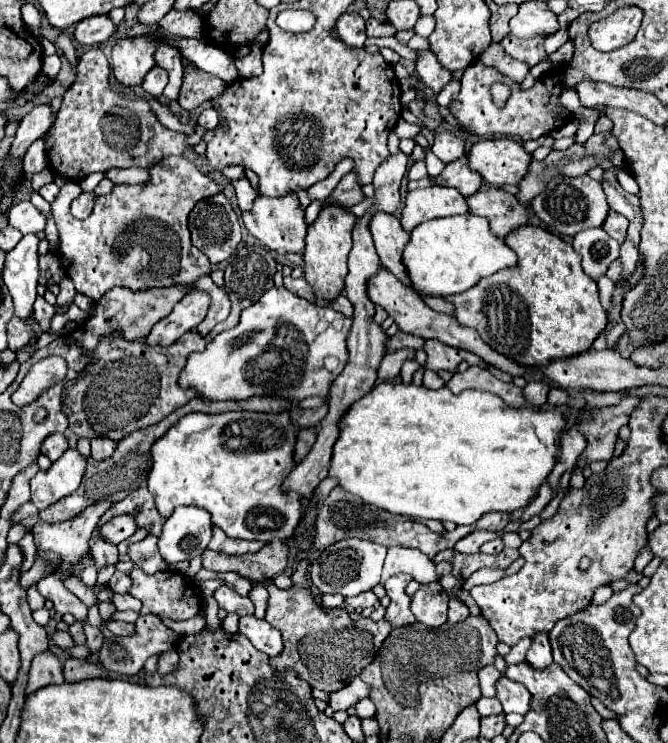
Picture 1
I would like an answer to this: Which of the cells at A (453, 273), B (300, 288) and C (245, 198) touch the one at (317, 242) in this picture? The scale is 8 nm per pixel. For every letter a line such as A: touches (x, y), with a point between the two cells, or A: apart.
A: apart
B: touches (310, 287)
C: apart

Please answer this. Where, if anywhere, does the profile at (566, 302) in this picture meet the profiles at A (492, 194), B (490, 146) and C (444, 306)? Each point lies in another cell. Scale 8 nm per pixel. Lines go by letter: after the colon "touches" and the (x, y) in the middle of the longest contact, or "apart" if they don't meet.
A: touches (514, 229)
B: apart
C: touches (452, 304)

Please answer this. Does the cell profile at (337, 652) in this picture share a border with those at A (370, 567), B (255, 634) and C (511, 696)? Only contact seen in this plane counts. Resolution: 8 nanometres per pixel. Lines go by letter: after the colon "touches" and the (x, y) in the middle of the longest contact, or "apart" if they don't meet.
A: touches (308, 577)
B: touches (280, 636)
C: apart

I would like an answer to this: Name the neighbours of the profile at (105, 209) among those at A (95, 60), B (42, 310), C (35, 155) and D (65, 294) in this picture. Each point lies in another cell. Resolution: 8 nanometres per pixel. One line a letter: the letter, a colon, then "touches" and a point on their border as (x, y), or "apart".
A: touches (163, 158)
B: apart
C: apart
D: touches (72, 282)

